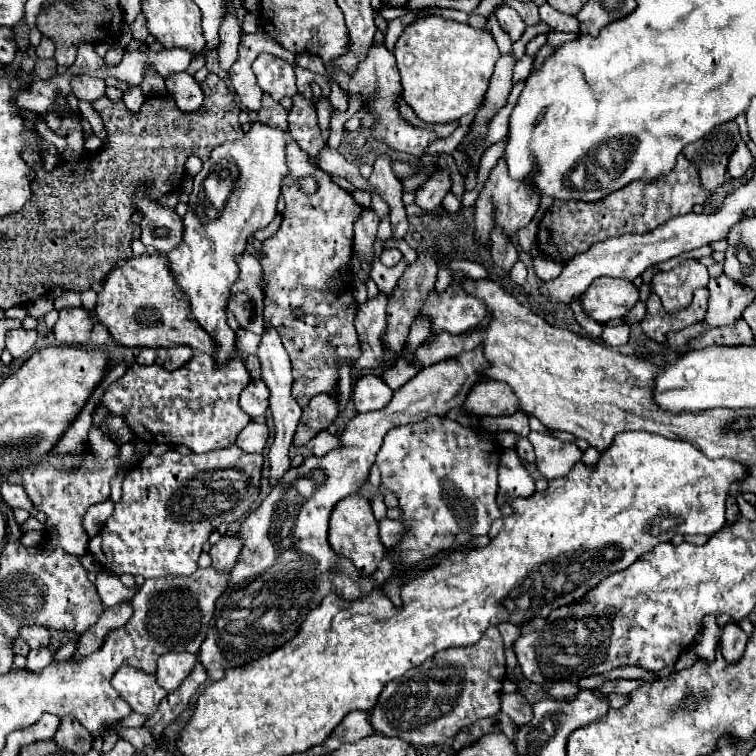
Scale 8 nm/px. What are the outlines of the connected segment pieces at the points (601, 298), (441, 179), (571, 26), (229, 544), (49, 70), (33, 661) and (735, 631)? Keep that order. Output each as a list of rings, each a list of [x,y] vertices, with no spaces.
[[[598,278],[580,298],[584,314],[592,320],[606,324],[616,318],[624,318],[638,302],[638,288],[632,282],[620,278]]]
[[[436,170],[434,176],[430,176],[414,194],[414,204],[420,206],[426,212],[432,212],[440,206],[444,194],[450,190],[450,176],[446,170]]]
[[[542,4],[540,6],[540,20],[546,22],[554,30],[572,32],[572,34],[580,32],[580,22],[578,22],[576,16],[568,16],[568,14],[562,14],[558,10],[552,10],[550,4]]]
[[[232,534],[232,536],[220,536],[220,540],[210,548],[210,556],[212,556],[212,564],[218,570],[230,570],[236,560],[238,554],[242,550],[242,538]]]
[[[46,58],[46,60],[36,62],[34,72],[38,78],[50,78],[56,74],[56,68],[58,68],[58,62],[54,62],[54,58]]]
[[[44,646],[44,648],[34,648],[30,650],[28,654],[28,662],[26,662],[26,668],[30,670],[42,670],[46,664],[50,664],[54,660],[54,650],[50,646]]]
[[[730,622],[728,626],[724,626],[722,638],[720,638],[720,648],[722,648],[722,656],[726,658],[726,662],[736,664],[746,650],[746,642],[748,642],[748,636],[738,624]]]

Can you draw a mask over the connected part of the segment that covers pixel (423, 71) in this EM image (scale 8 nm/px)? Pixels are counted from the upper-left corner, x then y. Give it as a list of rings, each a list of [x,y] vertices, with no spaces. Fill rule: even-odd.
[[[426,16],[404,28],[402,36],[394,46],[394,56],[398,60],[398,70],[402,76],[402,98],[412,106],[420,120],[428,124],[454,122],[470,112],[474,112],[486,92],[486,84],[492,76],[494,64],[500,58],[496,40],[484,28],[472,28],[462,22],[446,20],[440,16]]]

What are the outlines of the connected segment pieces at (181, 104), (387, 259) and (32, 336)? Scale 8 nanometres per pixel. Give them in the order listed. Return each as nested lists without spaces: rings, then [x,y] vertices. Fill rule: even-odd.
[[[178,72],[174,76],[168,76],[166,88],[170,98],[182,112],[194,112],[204,100],[200,84],[188,72]]]
[[[386,248],[386,250],[382,250],[380,262],[384,266],[396,266],[400,260],[402,260],[402,252],[398,248]]]
[[[24,328],[10,330],[6,336],[6,350],[14,358],[20,358],[34,348],[34,342],[36,342],[36,330],[24,330]]]

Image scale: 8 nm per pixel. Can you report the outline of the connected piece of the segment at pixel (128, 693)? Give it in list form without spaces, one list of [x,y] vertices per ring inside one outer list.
[[[128,664],[120,666],[110,680],[112,688],[126,700],[132,712],[152,716],[158,710],[160,700],[168,694],[156,680],[156,674],[148,674]]]

